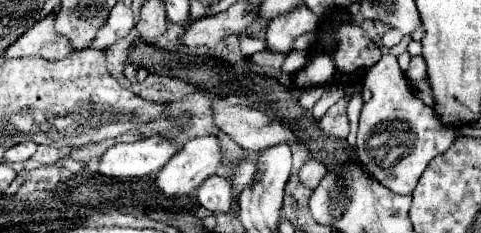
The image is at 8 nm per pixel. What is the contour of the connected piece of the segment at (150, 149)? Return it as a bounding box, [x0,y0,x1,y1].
[98,136,176,180]

